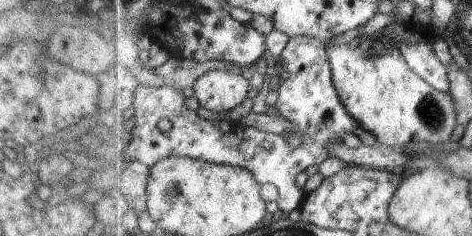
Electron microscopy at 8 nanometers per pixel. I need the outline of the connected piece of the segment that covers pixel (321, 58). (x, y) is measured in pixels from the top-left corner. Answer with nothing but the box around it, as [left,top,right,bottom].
[116,36,358,213]

